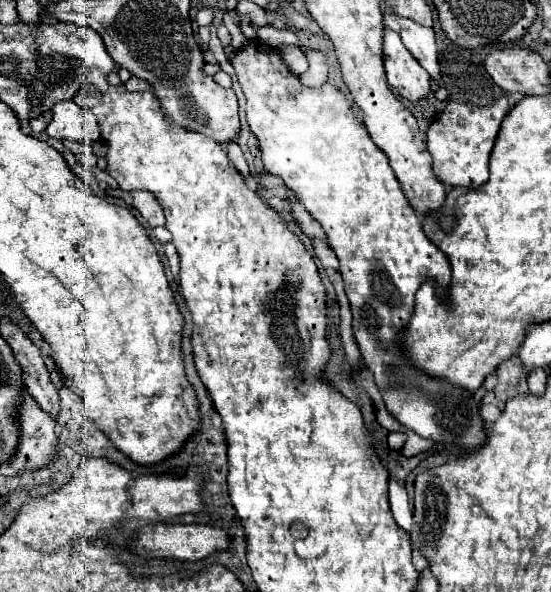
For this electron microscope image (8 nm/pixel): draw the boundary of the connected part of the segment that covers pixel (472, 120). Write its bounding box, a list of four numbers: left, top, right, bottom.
[427,95,511,189]

